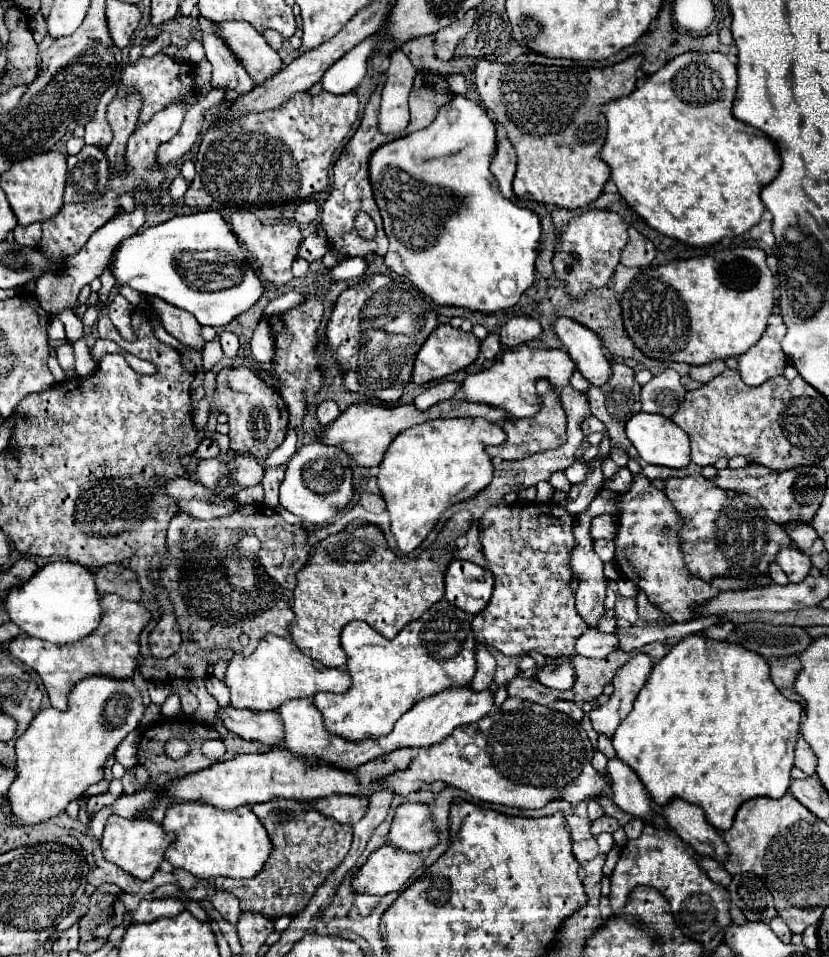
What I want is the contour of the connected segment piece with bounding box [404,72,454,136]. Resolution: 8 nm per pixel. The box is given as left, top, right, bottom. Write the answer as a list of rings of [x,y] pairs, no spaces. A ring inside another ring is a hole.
[[[418,72],[410,90],[410,124],[404,136],[426,128],[442,108],[442,104],[452,102],[454,94],[448,80],[432,72]]]

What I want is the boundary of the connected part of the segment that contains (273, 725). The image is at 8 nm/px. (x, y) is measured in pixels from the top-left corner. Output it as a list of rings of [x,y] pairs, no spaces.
[[[230,706],[222,710],[222,720],[230,732],[244,740],[258,740],[266,746],[282,746],[284,742],[284,726],[278,712],[254,714],[250,710]]]

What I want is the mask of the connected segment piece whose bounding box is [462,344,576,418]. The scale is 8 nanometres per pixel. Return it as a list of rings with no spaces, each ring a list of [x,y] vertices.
[[[522,344],[506,352],[502,350],[494,366],[490,366],[488,370],[468,374],[462,384],[462,390],[466,392],[466,398],[470,402],[484,402],[496,408],[504,408],[512,414],[512,418],[528,418],[542,408],[542,400],[536,394],[536,382],[546,378],[554,388],[562,388],[570,384],[574,370],[576,364],[564,350],[531,348]]]

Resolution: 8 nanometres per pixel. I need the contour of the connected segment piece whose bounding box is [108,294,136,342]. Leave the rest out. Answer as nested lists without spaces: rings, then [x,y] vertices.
[[[116,294],[116,296],[112,298],[112,302],[108,304],[108,318],[114,322],[114,326],[118,328],[120,336],[126,338],[128,342],[136,338],[136,334],[134,334],[134,330],[132,330],[132,324],[130,324],[130,316],[132,316],[132,306],[130,306],[130,302],[128,302],[124,296]]]

